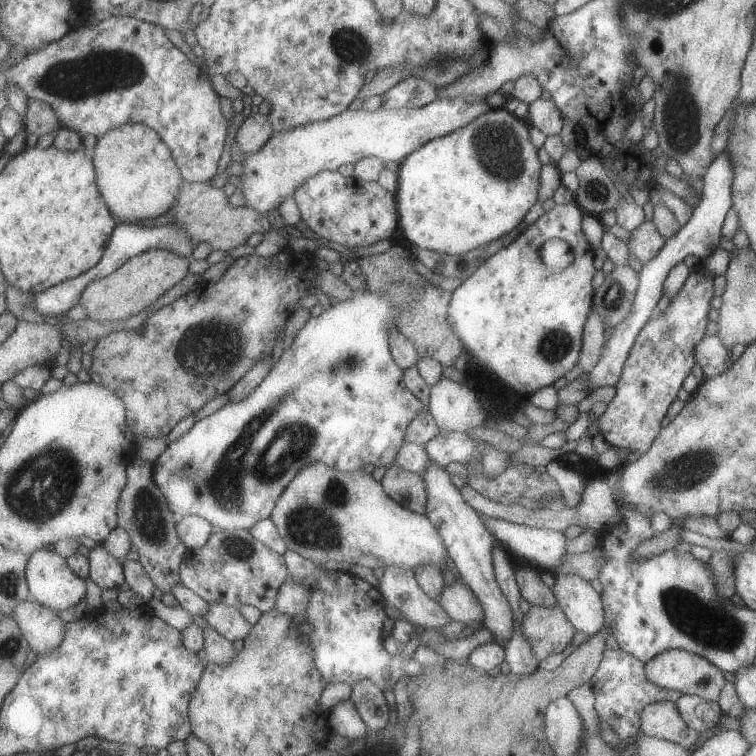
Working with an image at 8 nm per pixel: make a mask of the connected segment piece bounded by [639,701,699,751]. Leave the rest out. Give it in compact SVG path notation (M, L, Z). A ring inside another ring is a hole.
M671 701L646 704L641 709L639 720L640 733L679 744L688 751L699 736L699 732L685 724Z

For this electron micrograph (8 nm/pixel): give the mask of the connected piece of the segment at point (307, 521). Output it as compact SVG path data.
M321 461L309 464L293 478L271 515L291 550L317 564L336 560L347 562L349 565L360 564L370 569L393 565L412 571L421 564L431 564L443 572L448 554L436 528L433 528L425 515L414 513L393 500L384 492L381 482L374 480L371 474L363 472L363 468L353 472L339 472L329 464L325 466L319 462Z

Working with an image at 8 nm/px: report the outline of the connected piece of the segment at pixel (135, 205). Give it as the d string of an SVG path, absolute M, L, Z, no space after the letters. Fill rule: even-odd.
M129 123L97 139L96 147L90 153L96 165L98 187L109 205L109 210L119 220L123 223L150 220L175 208L185 178L181 174L180 165L177 164L172 149L156 130L149 128L145 123Z

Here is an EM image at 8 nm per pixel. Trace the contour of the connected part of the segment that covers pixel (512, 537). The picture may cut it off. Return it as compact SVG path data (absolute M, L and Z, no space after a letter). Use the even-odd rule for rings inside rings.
M479 514L483 526L510 554L531 561L540 571L555 570L565 554L562 531L527 527Z

